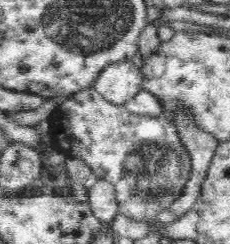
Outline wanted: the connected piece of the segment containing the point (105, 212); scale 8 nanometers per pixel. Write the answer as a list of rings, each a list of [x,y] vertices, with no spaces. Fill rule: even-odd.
[[[100,180],[88,190],[88,203],[92,213],[102,222],[110,223],[118,215],[116,186]]]

